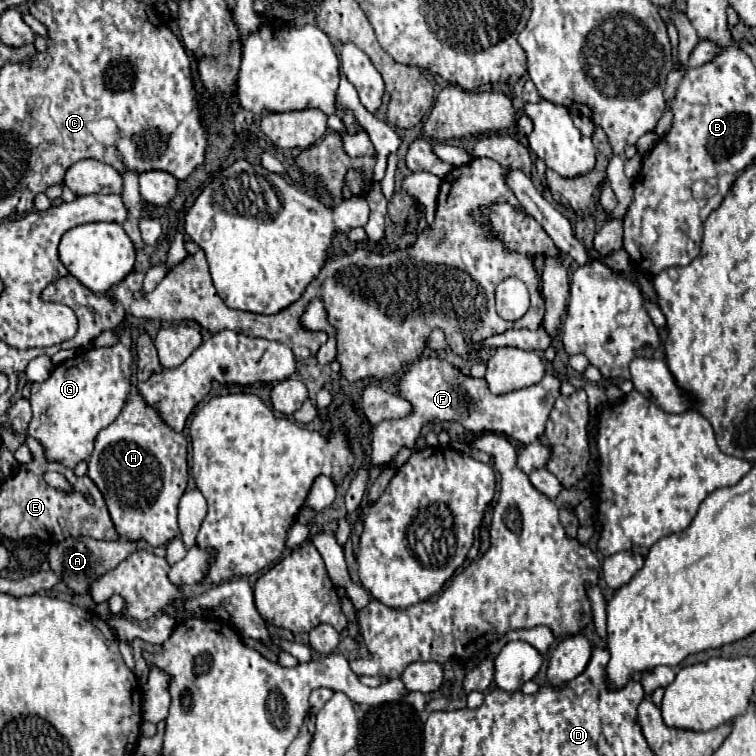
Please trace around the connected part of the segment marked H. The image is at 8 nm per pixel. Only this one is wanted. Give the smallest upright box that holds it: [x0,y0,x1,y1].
[88,395,188,547]

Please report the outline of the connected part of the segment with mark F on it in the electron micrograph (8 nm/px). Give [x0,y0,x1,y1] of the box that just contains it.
[370,357,560,467]

